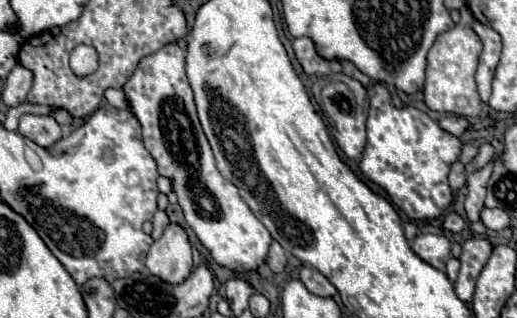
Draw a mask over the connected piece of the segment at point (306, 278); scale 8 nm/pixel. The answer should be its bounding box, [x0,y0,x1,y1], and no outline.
[299,266,337,296]

